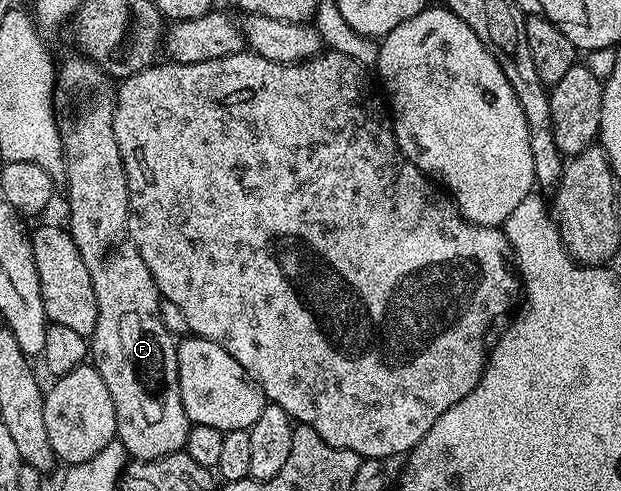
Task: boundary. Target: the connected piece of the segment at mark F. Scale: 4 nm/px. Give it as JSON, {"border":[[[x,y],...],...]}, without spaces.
{"border":[[[78,55],[58,65],[53,106],[67,180],[65,227],[77,250],[81,250],[81,262],[85,262],[85,270],[89,270],[89,282],[93,282],[93,294],[97,298],[97,326],[89,337],[89,360],[109,388],[116,411],[115,435],[123,443],[128,457],[131,460],[160,460],[170,452],[184,451],[187,436],[193,430],[181,402],[177,340],[162,321],[159,288],[127,229],[127,179],[117,150],[117,138],[113,134],[116,81],[86,55]]]}

